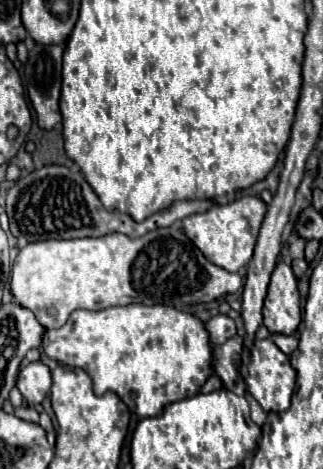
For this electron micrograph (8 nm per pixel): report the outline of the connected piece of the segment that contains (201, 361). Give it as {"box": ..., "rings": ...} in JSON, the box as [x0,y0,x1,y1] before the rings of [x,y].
{"box":[43,304,211,418],"rings":[[[127,304],[99,312],[75,310],[65,326],[45,332],[43,350],[51,360],[85,370],[93,380],[93,390],[97,396],[107,390],[115,392],[129,406],[129,410],[141,418],[159,416],[167,404],[195,396],[211,374],[211,344],[203,322],[187,312],[161,304]]]}

